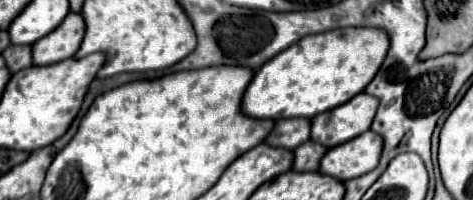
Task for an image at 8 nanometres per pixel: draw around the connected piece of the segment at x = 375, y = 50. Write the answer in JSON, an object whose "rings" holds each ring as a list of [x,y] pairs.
{"rings":[[[348,27],[334,29],[326,33],[316,33],[302,37],[298,43],[290,45],[286,51],[278,53],[270,63],[264,63],[252,83],[244,93],[244,113],[256,119],[286,119],[286,117],[316,117],[318,113],[330,111],[354,95],[362,93],[370,79],[378,73],[382,59],[386,57],[386,47],[390,47],[390,39],[386,39],[386,31],[378,31],[376,27]]]}

